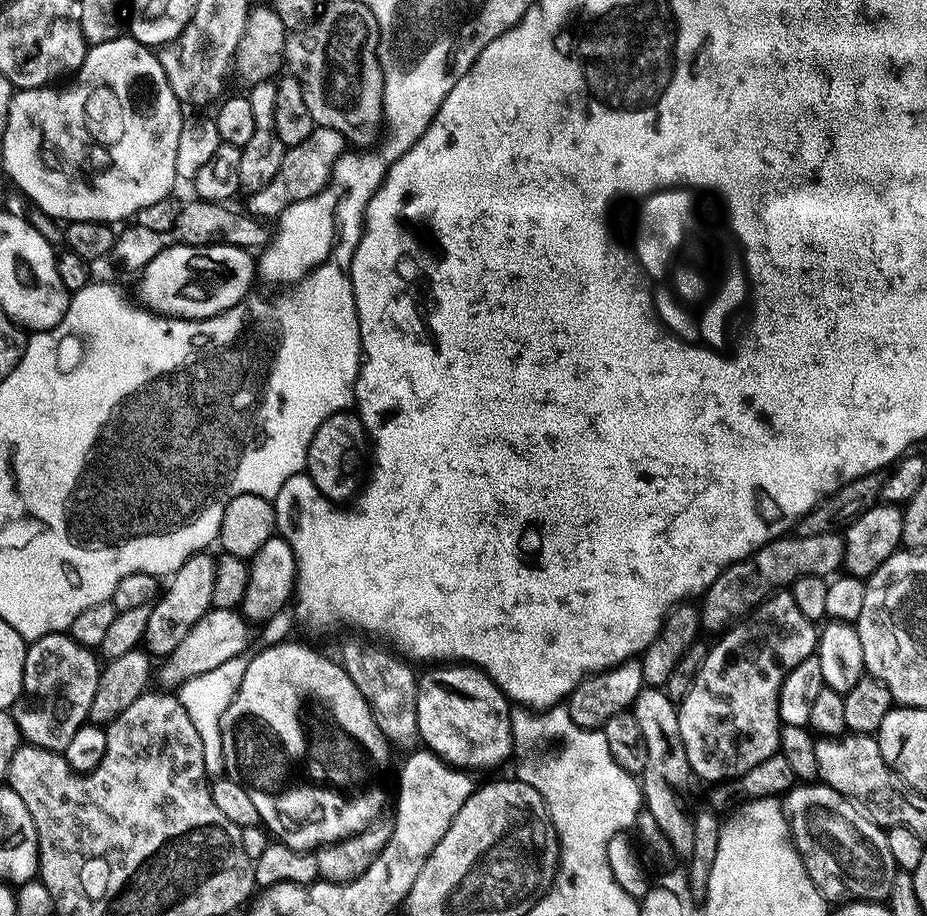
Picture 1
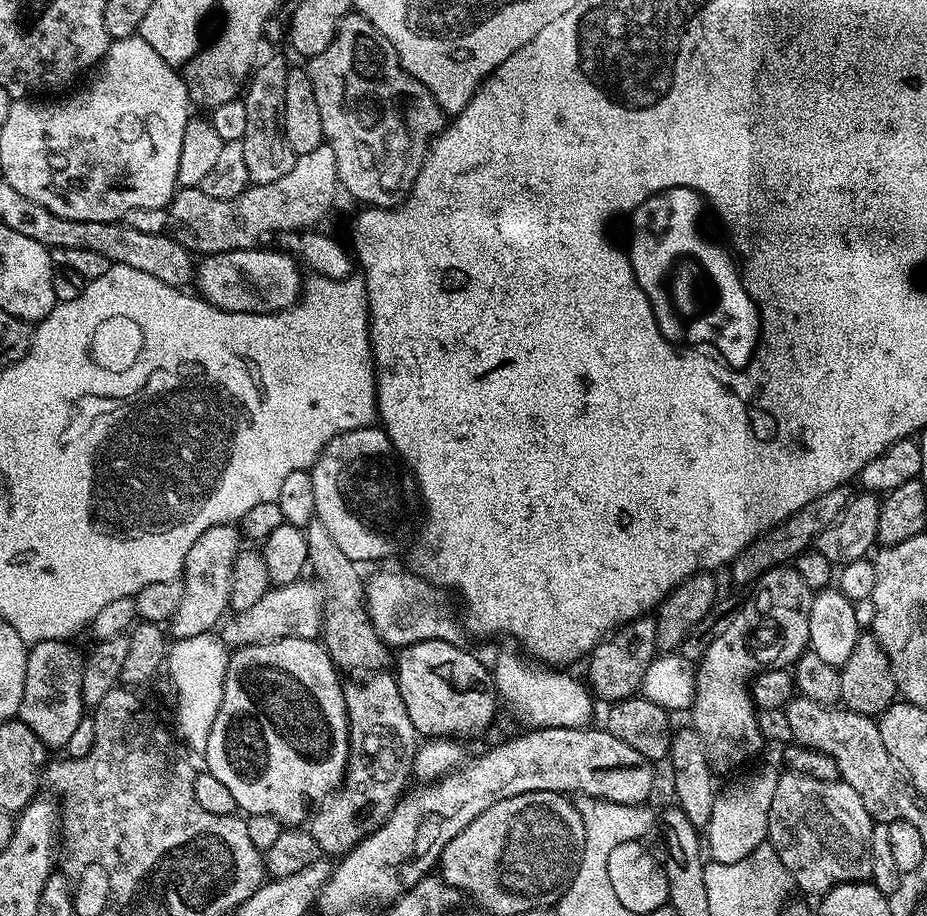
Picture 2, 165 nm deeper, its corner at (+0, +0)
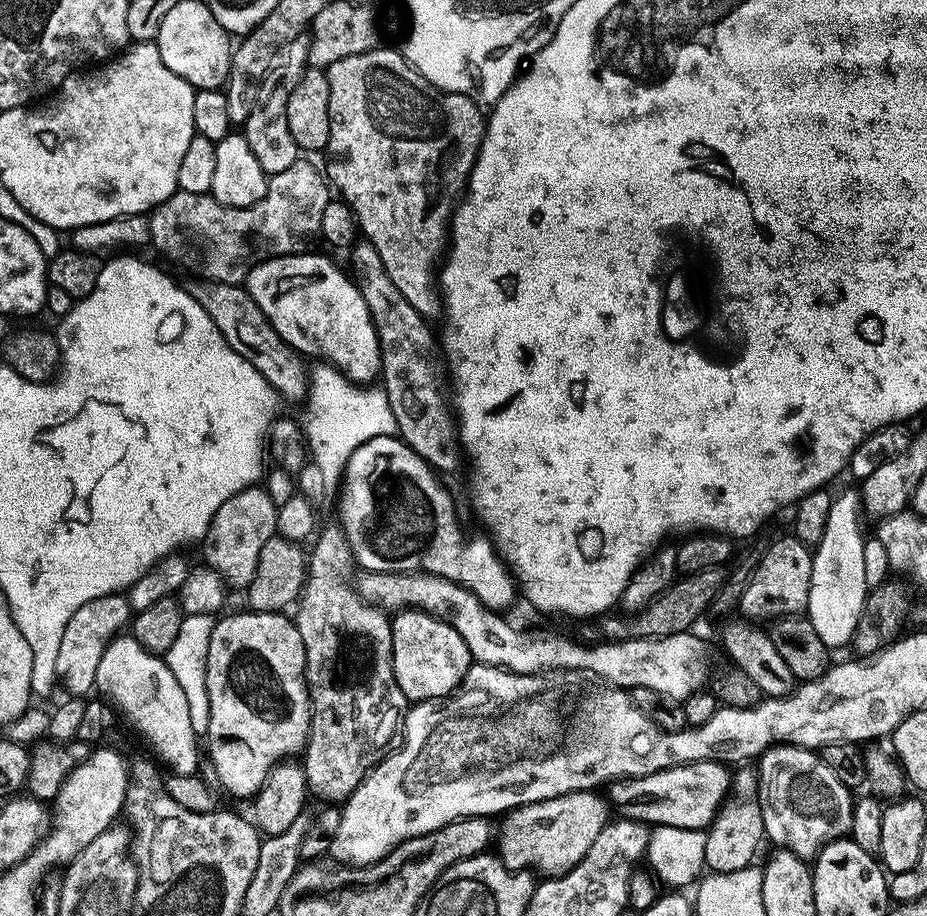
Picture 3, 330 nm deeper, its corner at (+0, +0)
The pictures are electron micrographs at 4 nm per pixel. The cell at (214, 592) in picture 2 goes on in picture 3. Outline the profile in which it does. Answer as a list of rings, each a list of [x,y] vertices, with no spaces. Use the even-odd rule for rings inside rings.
[[[260,486],[247,488],[226,498],[226,502],[218,506],[203,538],[203,563],[219,572],[231,587],[233,584],[240,590],[247,589],[248,583],[254,578],[254,569],[258,566],[258,554],[262,554],[262,546],[266,546],[271,536],[277,535],[276,509],[268,491]]]

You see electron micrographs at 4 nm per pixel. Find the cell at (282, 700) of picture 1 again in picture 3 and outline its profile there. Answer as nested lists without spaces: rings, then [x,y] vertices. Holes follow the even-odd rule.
[[[243,611],[237,616],[221,615],[210,634],[205,670],[209,694],[206,756],[212,759],[216,776],[230,795],[251,798],[260,791],[273,768],[289,758],[299,757],[307,749],[308,736],[312,733],[312,700],[308,696],[308,681],[304,678],[306,650],[295,623],[278,612]]]

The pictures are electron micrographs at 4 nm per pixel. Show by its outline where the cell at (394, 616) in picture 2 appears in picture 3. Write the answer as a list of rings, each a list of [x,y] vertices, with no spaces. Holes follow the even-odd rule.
[[[365,571],[363,575],[360,586],[358,585],[358,592],[368,604],[388,614],[395,614],[401,610],[415,610],[446,622],[451,628],[458,630],[458,634],[462,634],[462,642],[466,642],[473,661],[478,664],[489,664],[495,668],[506,668],[510,672],[531,676],[546,672],[582,672],[625,690],[633,688],[658,690],[658,694],[669,696],[677,702],[688,700],[707,685],[704,683],[708,680],[708,644],[692,636],[691,631],[655,638],[620,638],[615,641],[617,644],[592,644],[587,648],[586,645],[579,644],[578,641],[571,640],[560,632],[523,632],[522,629],[507,624],[500,617],[503,615],[499,611],[486,607],[468,588],[455,584],[453,580],[432,576],[429,572]]]

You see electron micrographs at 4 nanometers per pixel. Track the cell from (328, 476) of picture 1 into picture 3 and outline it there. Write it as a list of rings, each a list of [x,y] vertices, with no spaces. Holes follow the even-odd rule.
[[[396,436],[365,439],[364,444],[350,454],[338,488],[341,520],[338,527],[348,539],[353,561],[357,565],[360,563],[361,569],[370,572],[429,572],[432,576],[441,576],[468,588],[486,607],[505,610],[511,606],[512,599],[518,596],[513,577],[493,548],[491,539],[476,540],[464,548],[452,496],[436,481],[436,477],[432,465]]]

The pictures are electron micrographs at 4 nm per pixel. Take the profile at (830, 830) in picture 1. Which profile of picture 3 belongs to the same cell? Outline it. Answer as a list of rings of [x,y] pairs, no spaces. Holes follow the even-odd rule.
[[[778,744],[759,757],[758,777],[757,798],[764,836],[772,839],[777,849],[812,862],[827,844],[843,840],[851,833],[853,793],[826,766],[823,755],[811,748]]]

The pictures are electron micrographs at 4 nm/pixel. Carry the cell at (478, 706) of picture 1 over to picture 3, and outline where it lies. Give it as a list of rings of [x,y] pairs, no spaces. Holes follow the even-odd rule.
[[[401,610],[391,617],[392,625],[392,665],[394,678],[402,690],[402,694],[410,702],[421,700],[438,700],[451,696],[463,685],[464,675],[472,667],[474,661],[466,642],[462,642],[462,634],[454,630],[446,622],[415,610]]]

